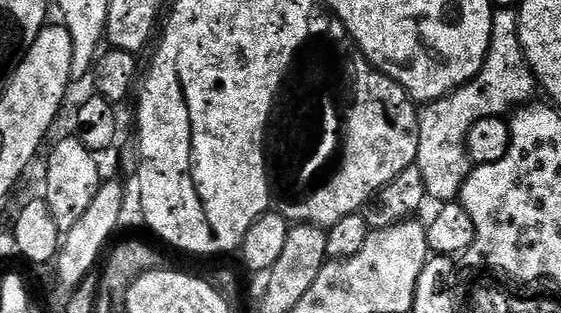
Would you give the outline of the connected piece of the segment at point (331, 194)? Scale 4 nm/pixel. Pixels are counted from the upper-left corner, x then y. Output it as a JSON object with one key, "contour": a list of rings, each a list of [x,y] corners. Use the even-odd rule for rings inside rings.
{"contour":[[[379,69],[378,77],[383,78],[376,79],[376,89],[362,93],[368,97],[360,95],[359,106],[352,112],[343,172],[331,186],[314,192],[306,204],[293,202],[287,208],[287,218],[293,224],[312,224],[323,229],[333,227],[335,223],[342,221],[342,217],[363,212],[384,187],[390,185],[408,166],[415,164],[420,140],[421,112],[407,89],[398,85],[398,81],[383,75]]]}

